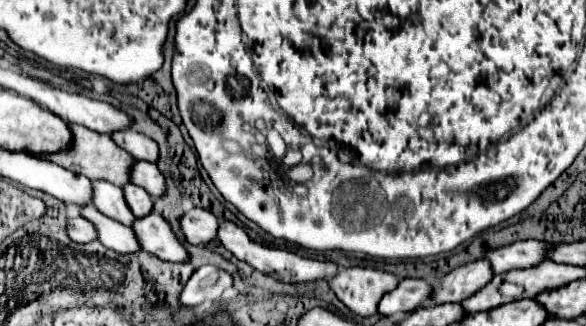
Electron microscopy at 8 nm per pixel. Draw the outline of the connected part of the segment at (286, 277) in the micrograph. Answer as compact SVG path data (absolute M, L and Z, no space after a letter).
M220 221L220 227L218 227L218 235L216 239L234 255L238 257L240 261L252 265L254 269L258 269L260 273L266 273L278 281L284 281L284 283L300 283L300 281L314 281L314 279L328 279L336 273L336 265L334 263L322 263L322 261L312 261L312 259L304 259L292 251L284 251L284 249L274 249L274 247L266 247L266 245L260 245L256 241L252 241L248 237L248 233L244 229L240 229L236 223L232 221Z

